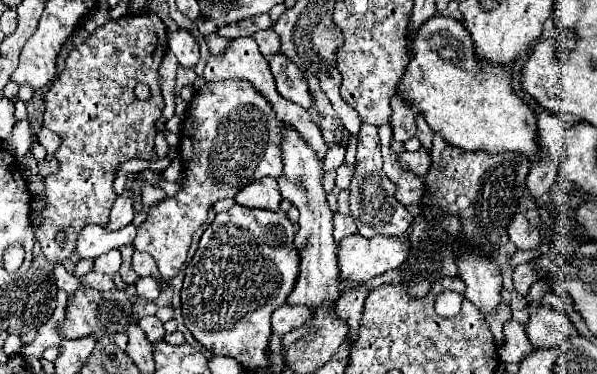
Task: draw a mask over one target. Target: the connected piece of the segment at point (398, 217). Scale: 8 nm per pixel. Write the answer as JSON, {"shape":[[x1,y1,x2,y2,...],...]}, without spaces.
{"shape":[[361,125,361,131,357,135,357,165,355,165,355,175,349,183,349,205,351,205,351,215,355,219,355,225,361,235,365,237,375,237,375,235,385,235,385,237,401,237,409,231,413,223,413,215,405,205,401,205,395,199,395,185,389,181,389,177,383,171,383,157,377,141,377,127,375,125]]}

